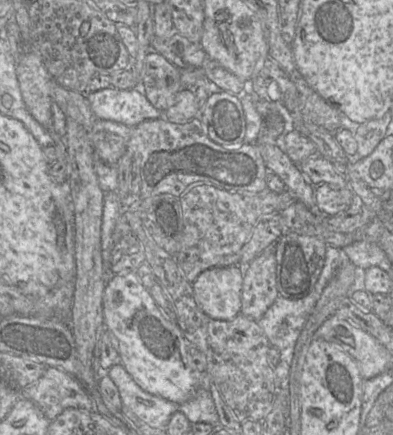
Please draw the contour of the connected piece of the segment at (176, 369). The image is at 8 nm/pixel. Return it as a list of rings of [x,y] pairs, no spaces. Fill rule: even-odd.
[[[136,271],[111,275],[103,297],[106,330],[119,353],[119,362],[147,393],[182,404],[197,391],[198,382],[188,365],[187,339],[176,322],[167,319]]]

